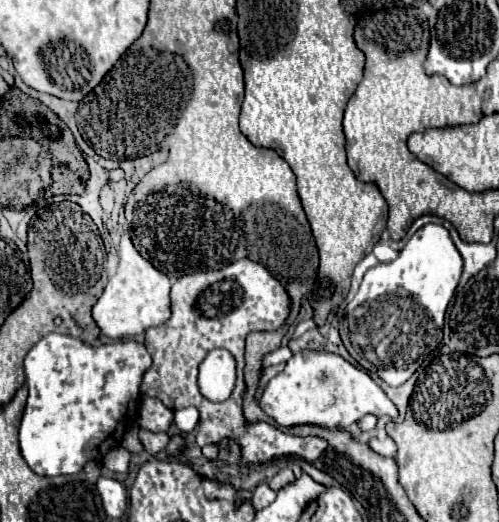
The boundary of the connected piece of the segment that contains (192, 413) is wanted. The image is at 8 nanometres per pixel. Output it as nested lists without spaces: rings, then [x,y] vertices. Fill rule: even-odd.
[[[187,406],[175,412],[175,424],[183,434],[189,434],[197,428],[199,422],[199,410],[195,406]]]

